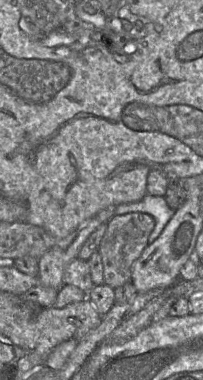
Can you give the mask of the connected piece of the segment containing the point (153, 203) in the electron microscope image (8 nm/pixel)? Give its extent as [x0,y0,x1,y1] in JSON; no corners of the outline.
[116,194,175,244]

